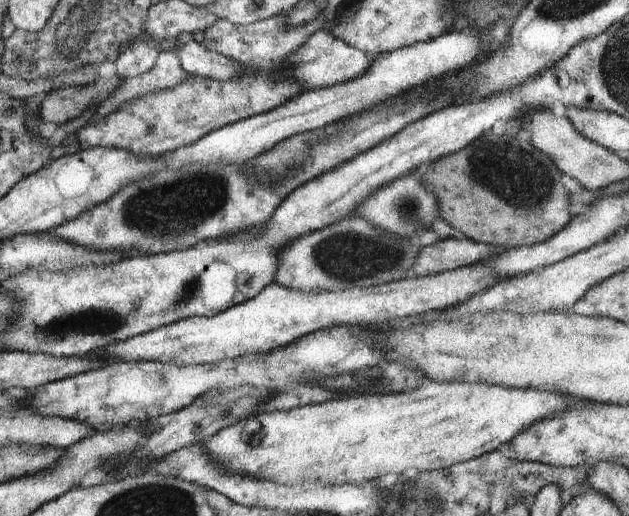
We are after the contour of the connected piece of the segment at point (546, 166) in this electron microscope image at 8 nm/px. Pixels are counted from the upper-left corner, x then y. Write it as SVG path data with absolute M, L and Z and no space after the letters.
M489 132L467 144L466 148L428 164L421 170L420 182L438 202L440 218L464 232L467 239L509 249L543 243L570 222L569 194L562 186L562 175L554 162L536 150L530 141Z

